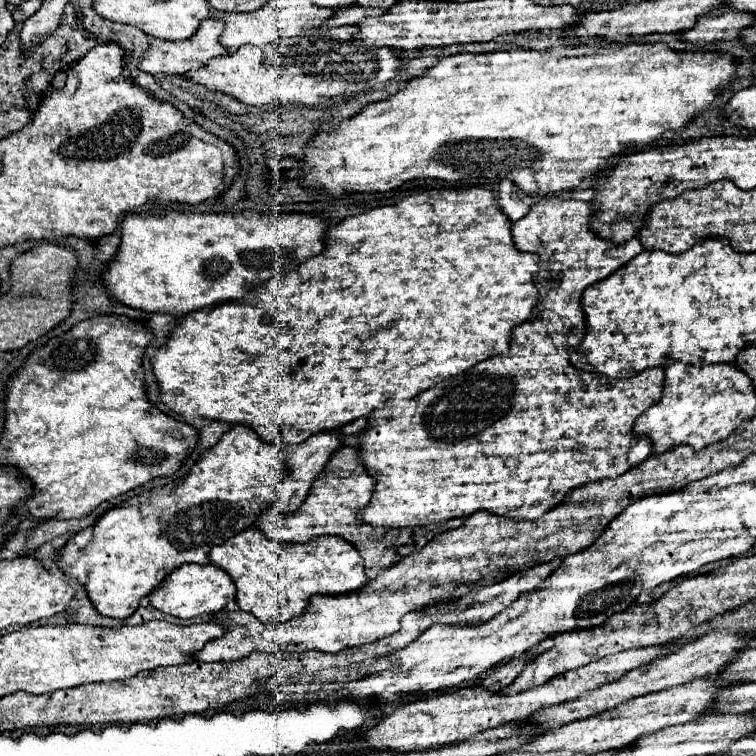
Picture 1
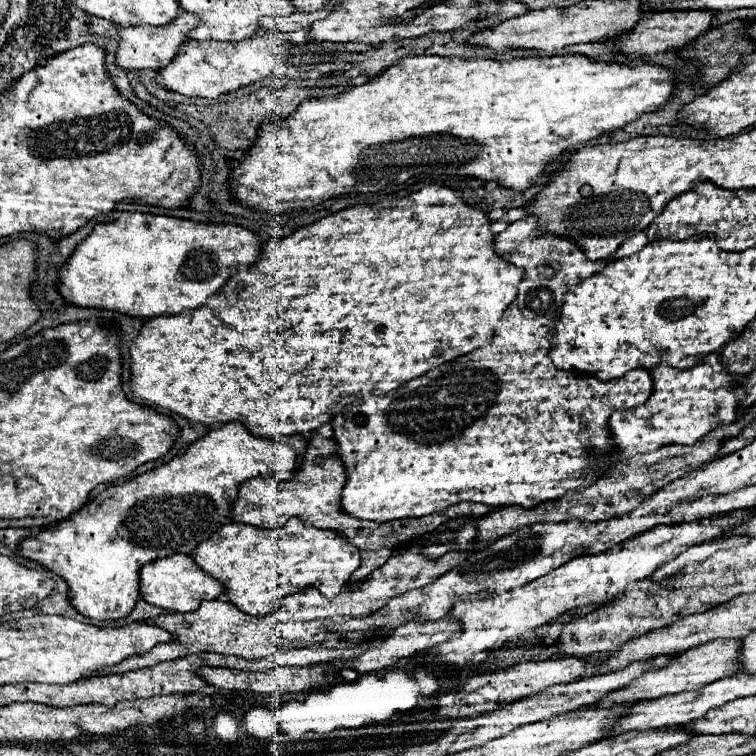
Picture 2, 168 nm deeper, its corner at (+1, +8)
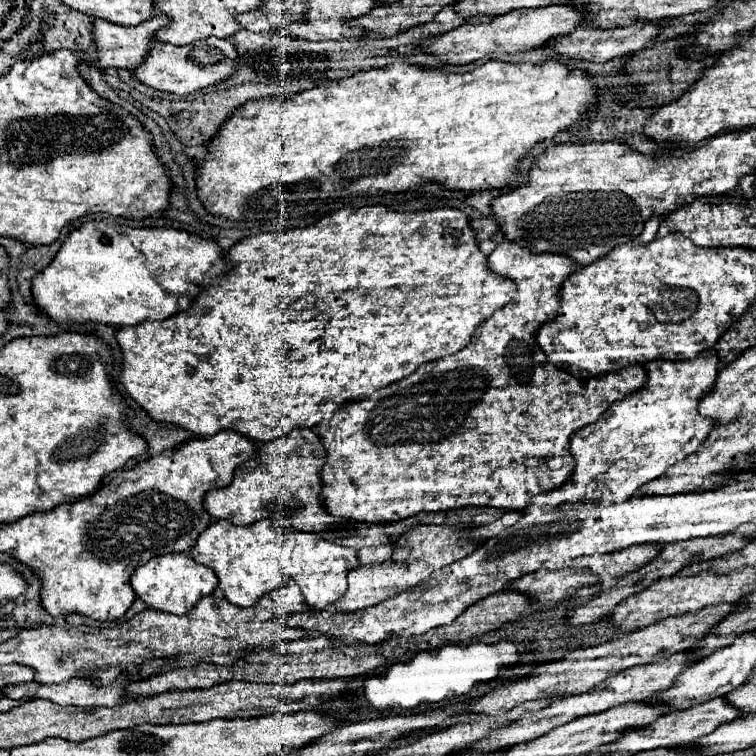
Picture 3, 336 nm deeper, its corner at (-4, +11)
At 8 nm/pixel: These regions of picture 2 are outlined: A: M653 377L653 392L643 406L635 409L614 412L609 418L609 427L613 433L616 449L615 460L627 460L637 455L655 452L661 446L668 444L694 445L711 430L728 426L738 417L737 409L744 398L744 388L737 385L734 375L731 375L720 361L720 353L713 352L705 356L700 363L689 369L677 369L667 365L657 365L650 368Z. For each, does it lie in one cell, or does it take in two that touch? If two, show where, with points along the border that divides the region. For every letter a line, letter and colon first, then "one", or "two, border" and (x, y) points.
A: one

